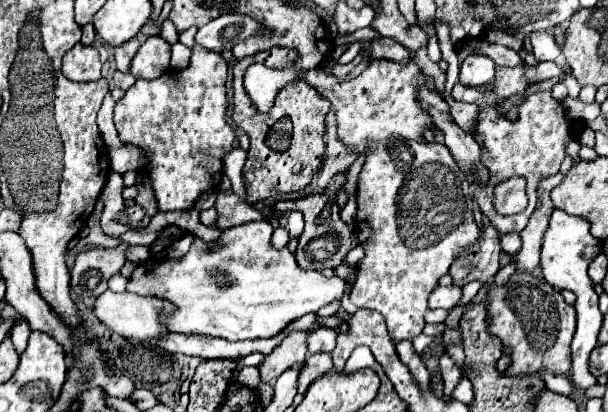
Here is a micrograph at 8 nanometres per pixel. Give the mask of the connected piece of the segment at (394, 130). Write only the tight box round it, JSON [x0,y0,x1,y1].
[297,59,481,341]

